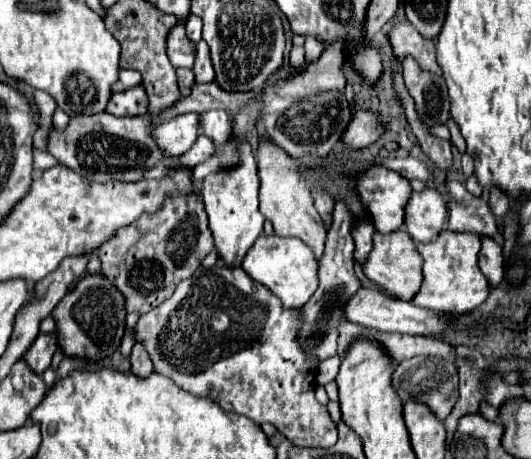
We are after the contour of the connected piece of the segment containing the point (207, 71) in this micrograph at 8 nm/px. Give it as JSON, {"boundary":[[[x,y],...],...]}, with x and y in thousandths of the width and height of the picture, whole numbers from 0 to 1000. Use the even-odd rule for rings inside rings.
{"boundary":[[[377,87],[369,96],[369,139],[362,153],[369,161],[369,179],[403,179],[407,174],[399,126],[392,118],[392,96],[384,87]]]}

